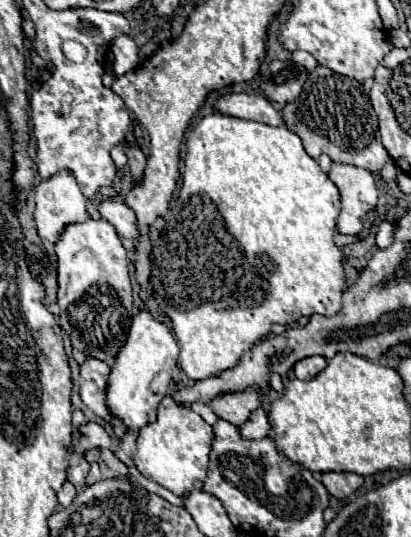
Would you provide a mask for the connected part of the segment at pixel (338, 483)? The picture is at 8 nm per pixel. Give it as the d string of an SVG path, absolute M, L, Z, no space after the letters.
M324 472L320 474L320 482L334 498L348 498L362 486L364 478L352 472Z

